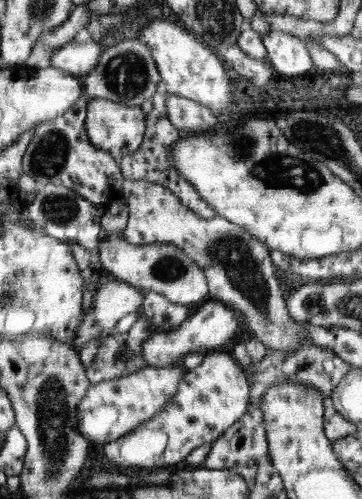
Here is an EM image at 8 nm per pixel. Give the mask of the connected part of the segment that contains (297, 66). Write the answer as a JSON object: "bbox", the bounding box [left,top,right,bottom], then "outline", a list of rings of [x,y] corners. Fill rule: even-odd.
{"bbox":[262,31,314,79],"outline":[[[272,31],[262,38],[268,61],[277,77],[292,79],[308,75],[314,70],[304,39],[291,34]]]}

